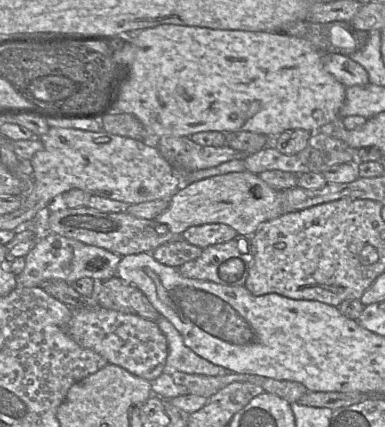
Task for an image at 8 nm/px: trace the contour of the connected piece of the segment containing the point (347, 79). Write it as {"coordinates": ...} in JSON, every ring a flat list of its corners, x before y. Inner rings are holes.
{"coordinates":[[323,54,323,62,325,69,346,88,369,84,367,71,346,55]]}

